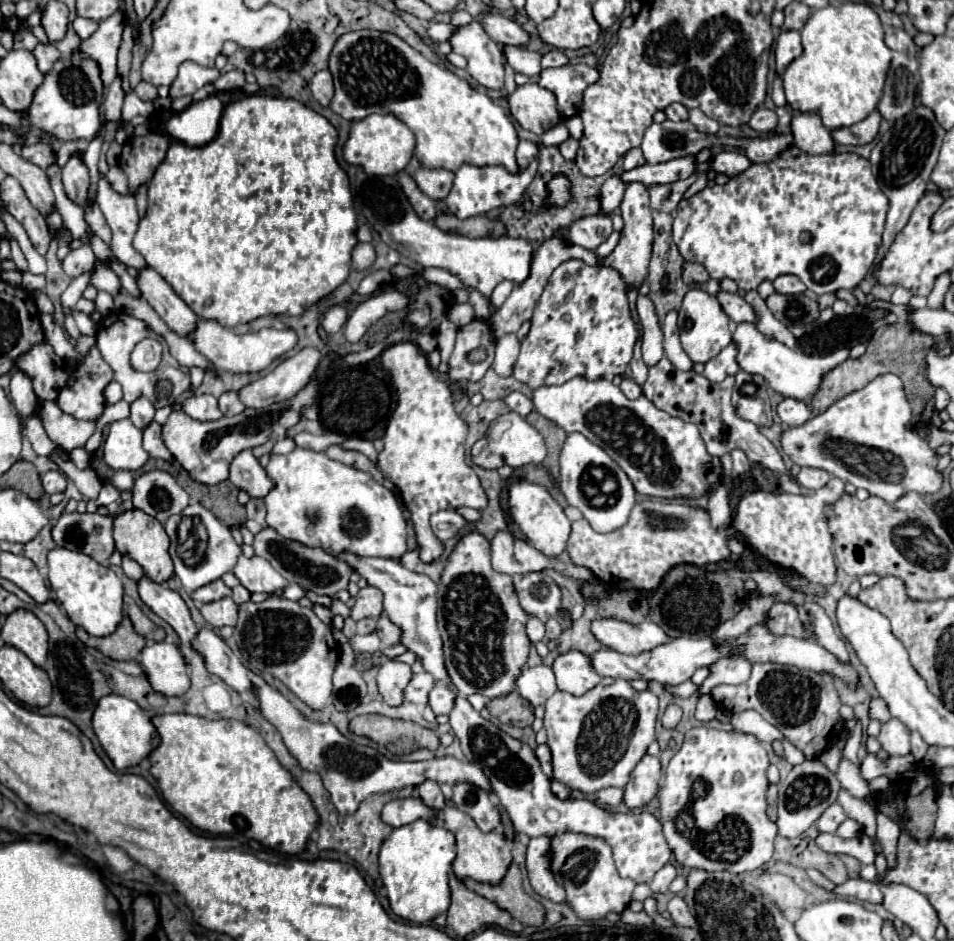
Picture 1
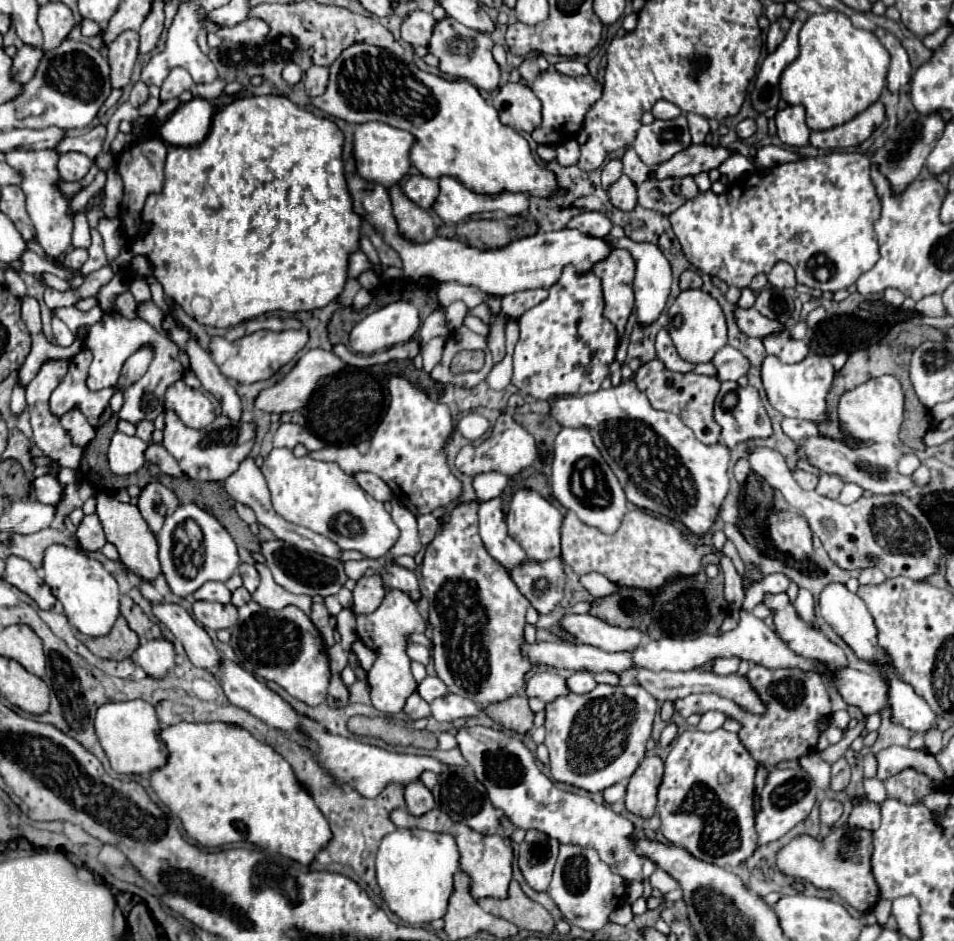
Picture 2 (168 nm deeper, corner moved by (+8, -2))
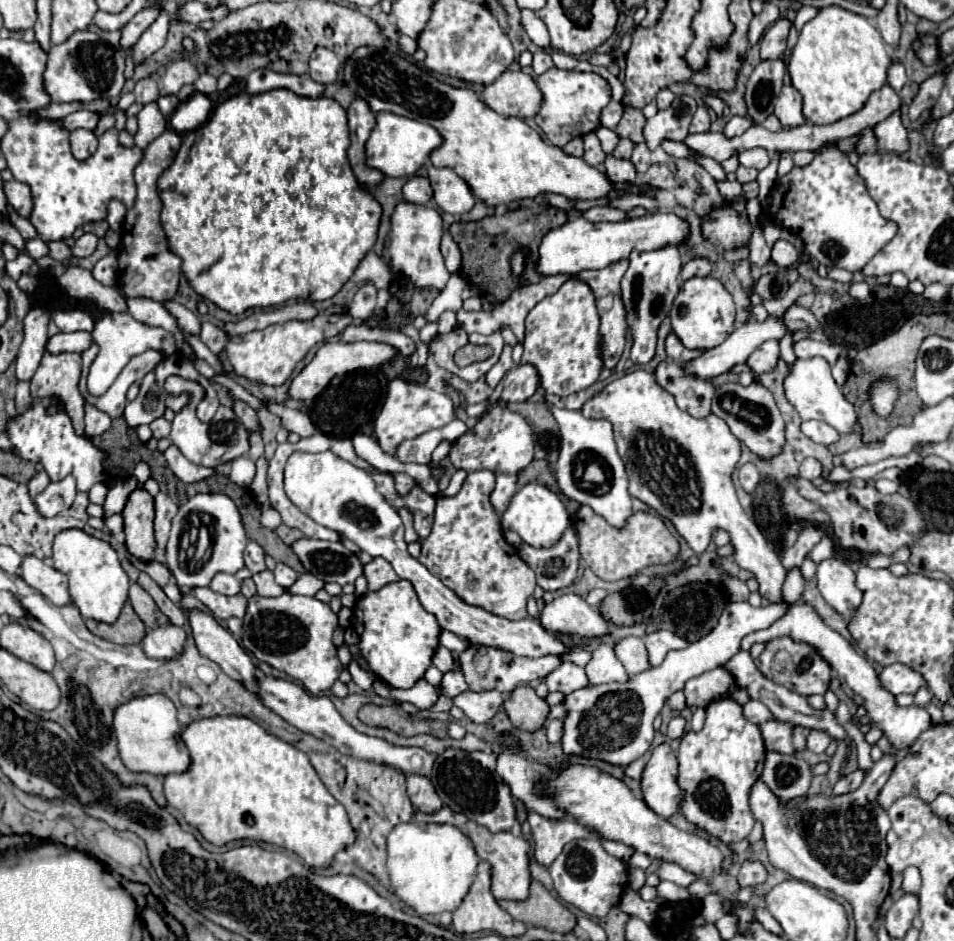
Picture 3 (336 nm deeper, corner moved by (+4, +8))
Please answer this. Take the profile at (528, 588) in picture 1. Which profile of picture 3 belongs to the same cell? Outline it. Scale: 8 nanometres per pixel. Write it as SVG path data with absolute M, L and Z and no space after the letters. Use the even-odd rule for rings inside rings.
M573 525L563 533L561 541L549 549L535 549L529 545L519 547L521 559L535 571L537 585L543 591L559 591L569 587L577 577L579 545Z

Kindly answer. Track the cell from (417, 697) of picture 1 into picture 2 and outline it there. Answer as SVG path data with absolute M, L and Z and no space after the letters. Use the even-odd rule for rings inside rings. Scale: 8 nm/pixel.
M427 677L427 679L423 679L423 681L417 685L417 693L419 693L427 703L431 703L431 701L437 699L437 697L449 695L449 689L447 689L447 685L445 685L439 677Z

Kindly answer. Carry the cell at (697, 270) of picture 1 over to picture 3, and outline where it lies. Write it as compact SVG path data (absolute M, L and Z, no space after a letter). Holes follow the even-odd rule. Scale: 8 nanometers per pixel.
M691 259L681 269L681 279L687 281L691 277L707 277L711 273L711 265L707 259Z

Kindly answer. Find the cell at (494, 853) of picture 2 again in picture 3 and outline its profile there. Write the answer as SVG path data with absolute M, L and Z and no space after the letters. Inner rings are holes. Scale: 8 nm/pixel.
M443 807L443 809L439 809L439 811L431 813L431 815L417 811L415 819L419 823L451 823L451 825L459 827L471 839L471 843L473 843L473 847L477 851L477 857L487 861L487 863L491 863L491 893L493 893L495 899L515 899L515 901L521 901L521 899L527 897L529 881L531 881L529 867L527 867L529 843L523 837L515 837L509 831L491 833L487 827L481 827L479 823L473 823L471 819L467 819L461 813L451 811L449 807Z

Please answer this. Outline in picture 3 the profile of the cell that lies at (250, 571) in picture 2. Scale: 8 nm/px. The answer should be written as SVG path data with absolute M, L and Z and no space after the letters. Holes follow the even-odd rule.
M255 541L247 543L247 549L245 549L245 567L251 573L259 573L259 571L265 569L265 553L263 553L263 549Z

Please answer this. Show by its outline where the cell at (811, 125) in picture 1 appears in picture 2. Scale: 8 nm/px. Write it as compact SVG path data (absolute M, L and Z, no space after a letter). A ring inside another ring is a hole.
M787 105L775 113L777 137L789 147L809 145L809 127L805 125L805 107Z

